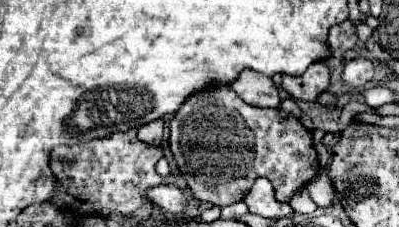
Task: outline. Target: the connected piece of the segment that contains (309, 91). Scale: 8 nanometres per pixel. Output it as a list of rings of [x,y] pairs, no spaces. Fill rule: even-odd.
[[[316,62],[300,78],[282,76],[282,88],[296,100],[316,102],[318,96],[330,88],[330,68],[322,62]]]

